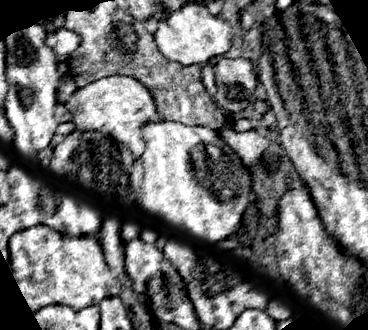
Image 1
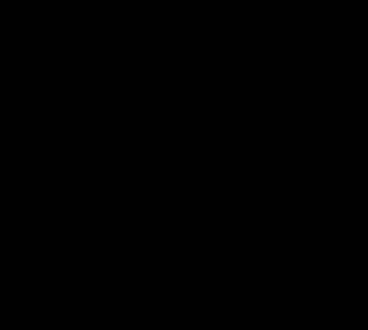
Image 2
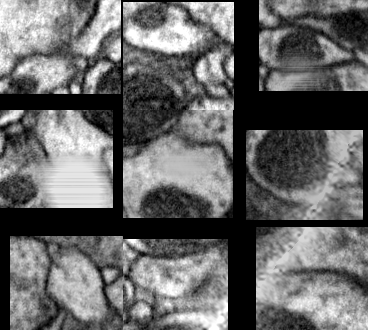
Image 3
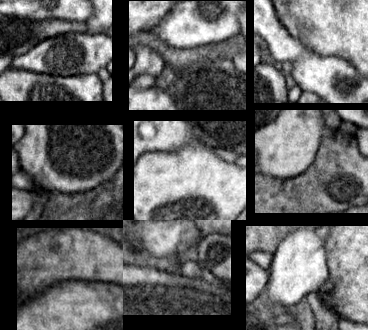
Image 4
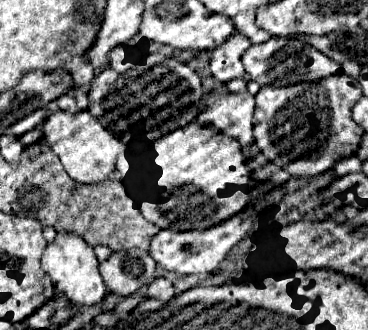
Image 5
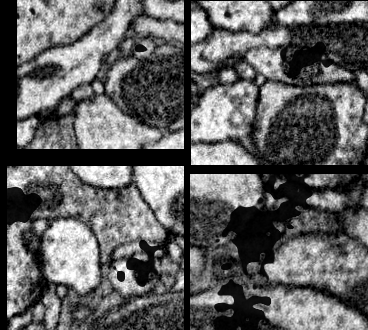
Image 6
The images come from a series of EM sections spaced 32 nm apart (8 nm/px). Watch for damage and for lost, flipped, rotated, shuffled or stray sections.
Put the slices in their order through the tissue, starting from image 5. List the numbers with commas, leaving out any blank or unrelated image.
5, 3, 4, 1, 6

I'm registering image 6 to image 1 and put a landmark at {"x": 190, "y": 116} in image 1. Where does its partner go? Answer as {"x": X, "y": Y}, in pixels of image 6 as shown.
{"x": 143, "y": 215}

